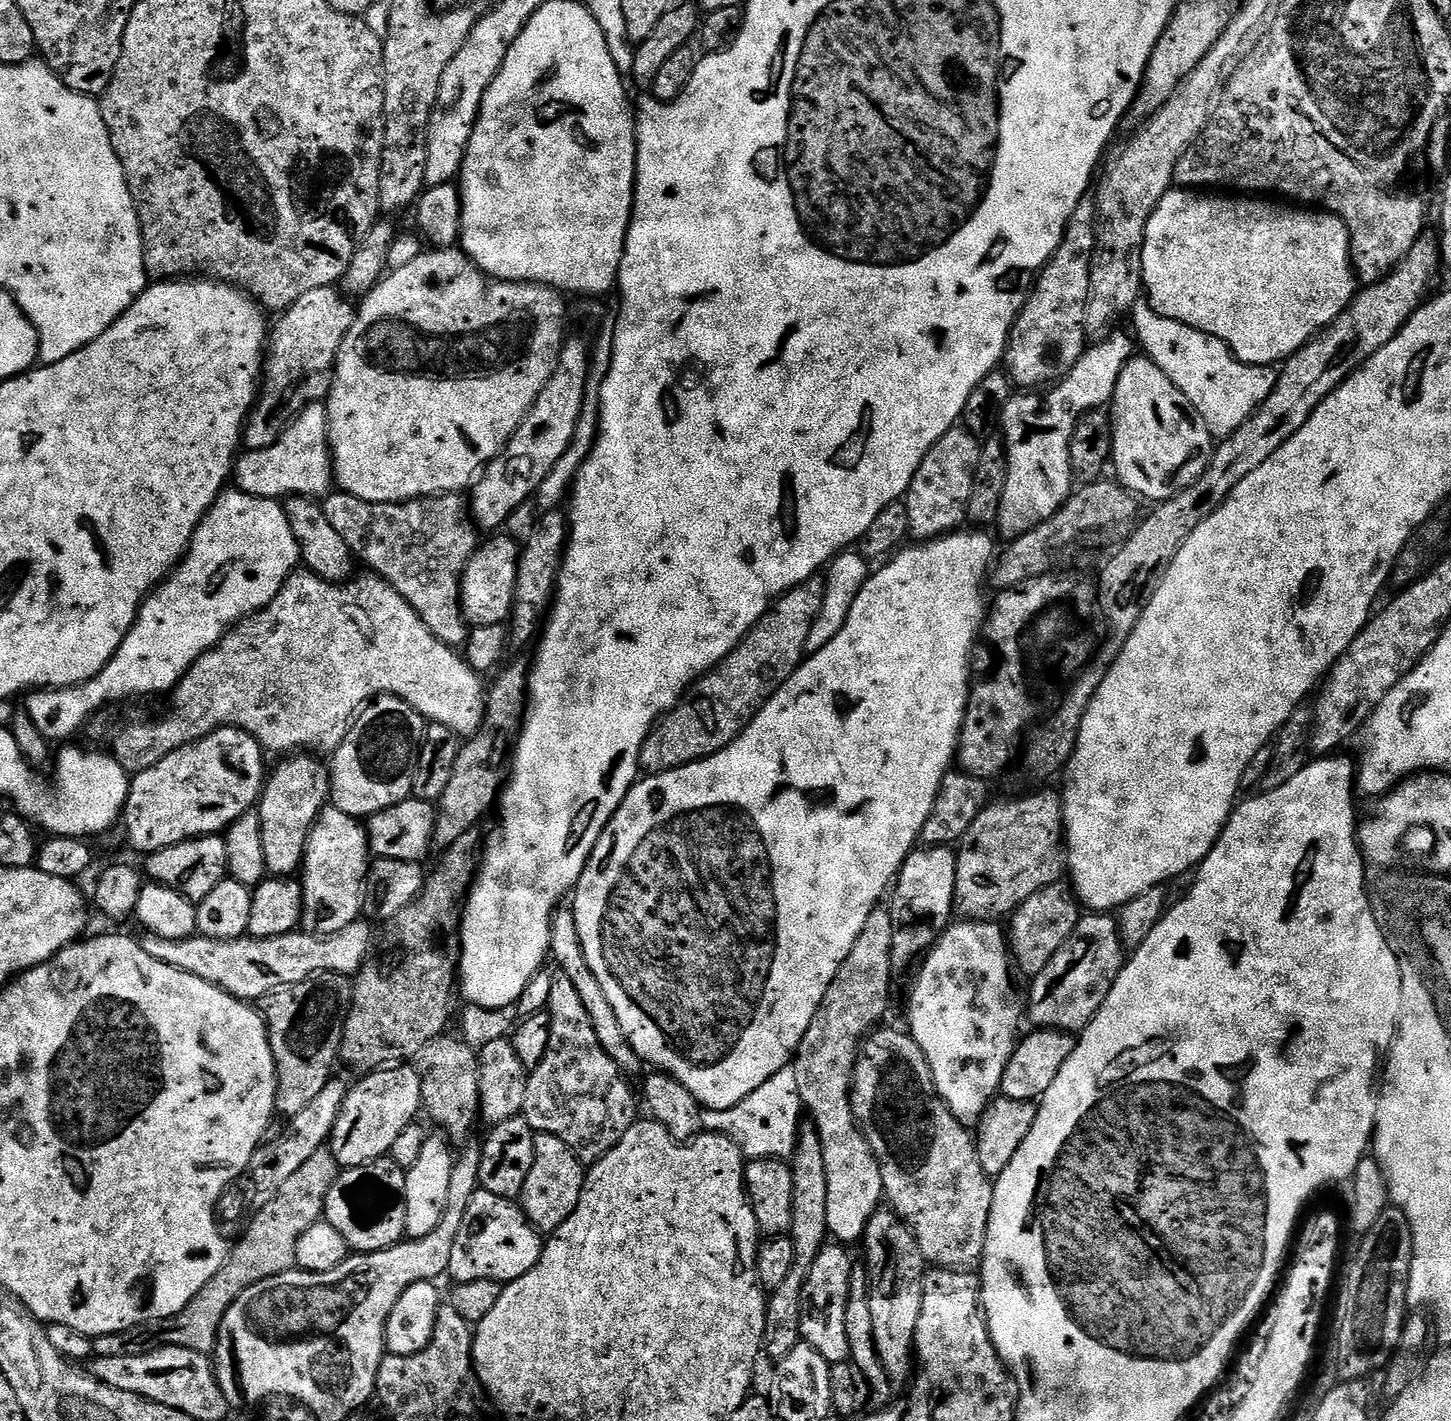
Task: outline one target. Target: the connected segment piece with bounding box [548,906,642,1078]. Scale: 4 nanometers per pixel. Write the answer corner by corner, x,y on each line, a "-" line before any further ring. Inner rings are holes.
561,906
552,914
552,925
550,926
550,942
548,943
550,960
557,965
559,972
566,974
570,982
574,985
574,990
578,993
578,998
582,998
582,1006
586,1006
586,1014
590,1014
590,1022
594,1026
594,1034
598,1034
598,1042
602,1042
602,1050
610,1054
620,1071
625,1077
633,1078
641,1075
642,1061
640,1055
630,1046
621,1024
618,1023
618,1017
610,1007
610,1002
606,994
602,991
602,986
598,983
598,978
594,978
594,972
586,963
586,954
582,950
582,938
578,938
578,922
574,918
571,907

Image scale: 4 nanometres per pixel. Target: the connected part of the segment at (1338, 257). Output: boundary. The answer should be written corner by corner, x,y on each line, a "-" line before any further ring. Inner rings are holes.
1169,190
1163,198
1158,202
1158,206
1150,214
1150,218
1146,222
1146,234
1144,235
1144,244
1142,245
1142,285
1143,295
1146,297
1146,303
1149,308
1153,308
1162,318
1172,321
1174,324
1185,324
1199,332
1210,334
1214,338
1218,338
1235,356
1244,364
1262,364
1265,366
1276,366
1281,362
1293,356
1303,344
1307,344
1312,337
1319,334
1323,328
1328,328
1334,322
1334,318
1338,318
1338,314
1342,314
1342,310
1346,310
1352,302
1352,297
1358,291
1358,279
1356,272
1353,271
1352,262
1349,257
1348,248
1348,232
1346,225
1337,217
1323,210
1309,210
1304,206
1291,206
1287,208
1287,203
1271,204
1268,198
1249,198
1244,194
1205,194
1200,190

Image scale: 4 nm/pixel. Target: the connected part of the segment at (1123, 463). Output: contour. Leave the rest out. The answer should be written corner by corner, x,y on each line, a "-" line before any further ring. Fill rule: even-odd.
1143,354
1133,355
1132,359
1122,370
1118,378
1118,386
1112,395
1110,405
1110,419
1112,421
1112,454
1111,467
1116,467
1115,479
1123,487
1137,497
1159,502
1174,498
1182,490
1194,486
1198,478
1208,469
1208,463
1212,461
1214,451
1214,437
1208,431
1208,427
1200,421
1188,407
1188,400
1158,370
1153,360

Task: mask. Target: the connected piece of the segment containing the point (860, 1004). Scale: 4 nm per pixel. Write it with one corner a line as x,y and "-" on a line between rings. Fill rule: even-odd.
884,906
873,908
866,926
862,926
862,934
858,934
858,942
854,942
854,950
846,954
846,962
834,974
834,982
830,982
826,998
822,998
790,1065
798,1078
803,1111
812,1115
810,1123
821,1139
826,1164
828,1230
844,1246
852,1246
863,1237
870,1218
885,1199
879,1164
852,1113
852,1071
860,1045
888,1012
894,975
893,938
891,911

